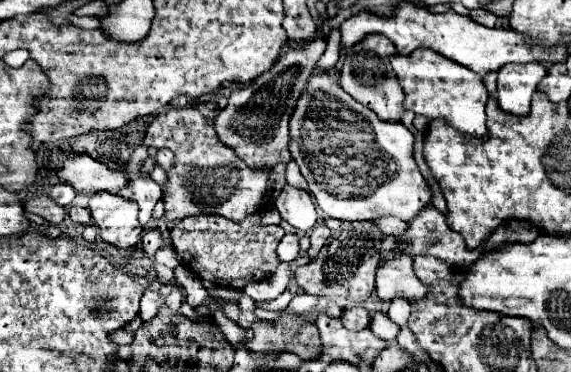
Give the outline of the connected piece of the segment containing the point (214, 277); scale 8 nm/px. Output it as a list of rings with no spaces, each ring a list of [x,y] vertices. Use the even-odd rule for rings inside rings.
[[[190,216],[186,220],[178,220],[170,230],[170,238],[182,258],[182,266],[190,268],[196,276],[214,286],[230,286],[236,290],[242,290],[248,282],[260,282],[274,274],[280,264],[276,246],[284,234],[286,232],[280,226],[252,226],[246,230],[224,216]]]

